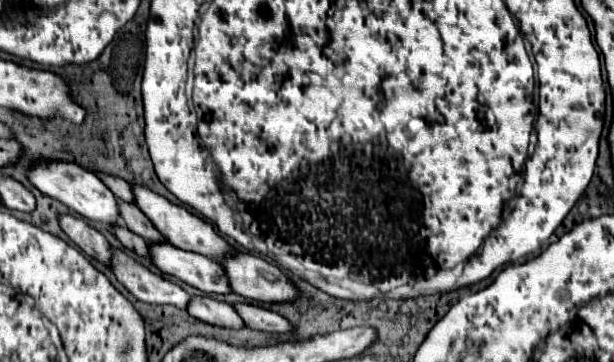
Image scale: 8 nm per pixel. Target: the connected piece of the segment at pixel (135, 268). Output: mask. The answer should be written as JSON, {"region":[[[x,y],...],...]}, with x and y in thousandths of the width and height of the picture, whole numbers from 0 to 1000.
{"region":[[[186,688],[186,760],[189,771],[228,831],[248,843],[283,843],[290,854],[303,854],[309,815],[290,793],[287,782],[241,749],[218,715],[212,715],[202,693]]]}

